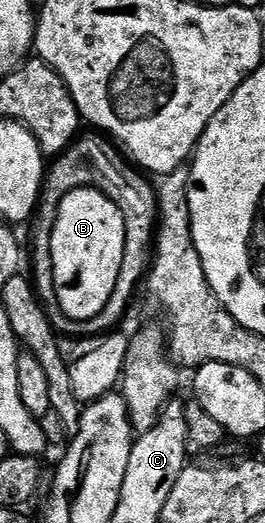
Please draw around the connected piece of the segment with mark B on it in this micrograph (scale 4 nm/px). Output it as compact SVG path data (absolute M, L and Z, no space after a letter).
M96 189L70 191L52 226L52 278L61 311L71 321L94 321L110 303L122 267L126 227L122 211Z

